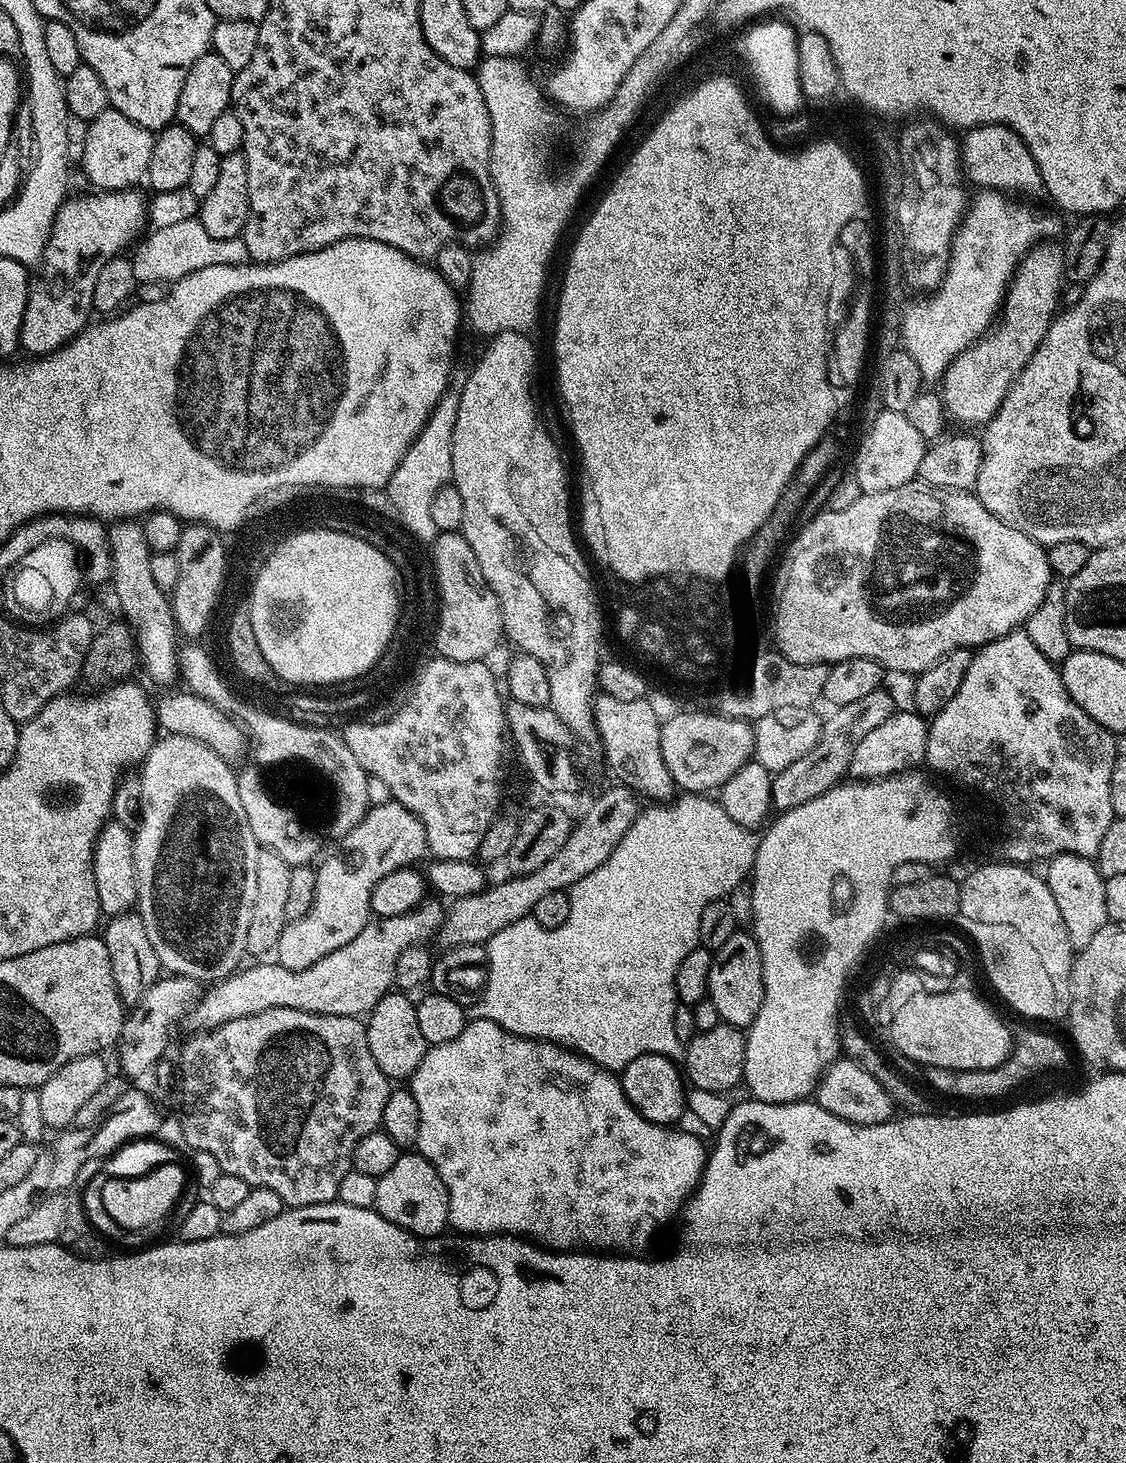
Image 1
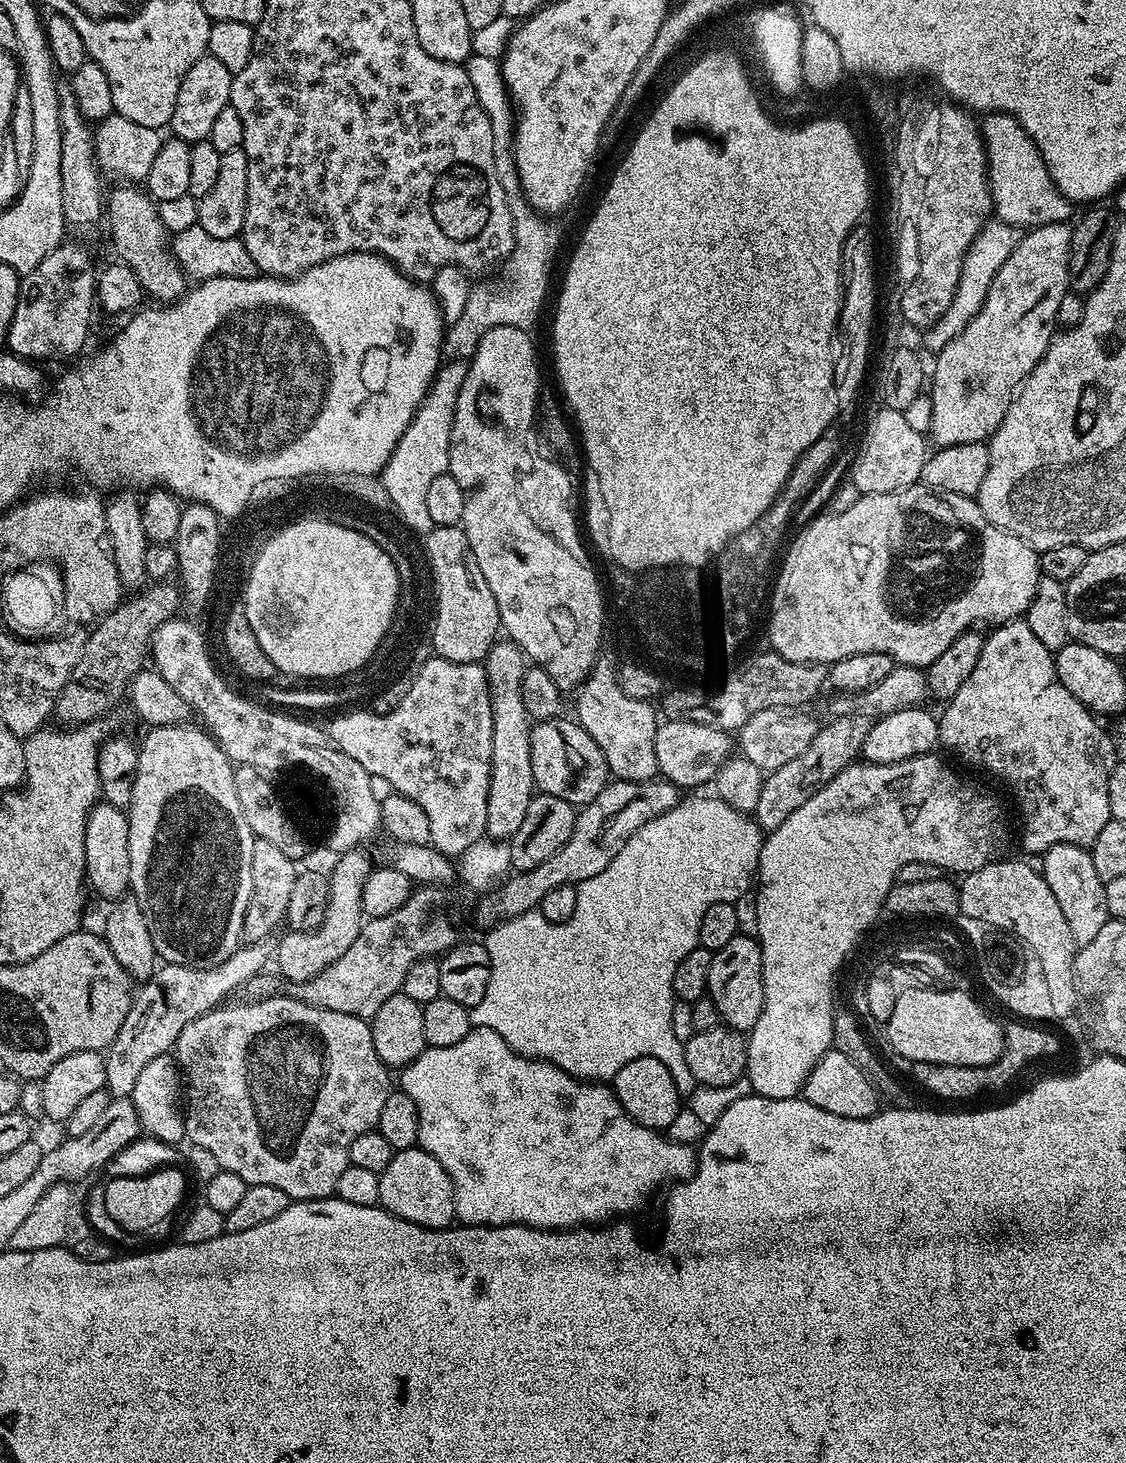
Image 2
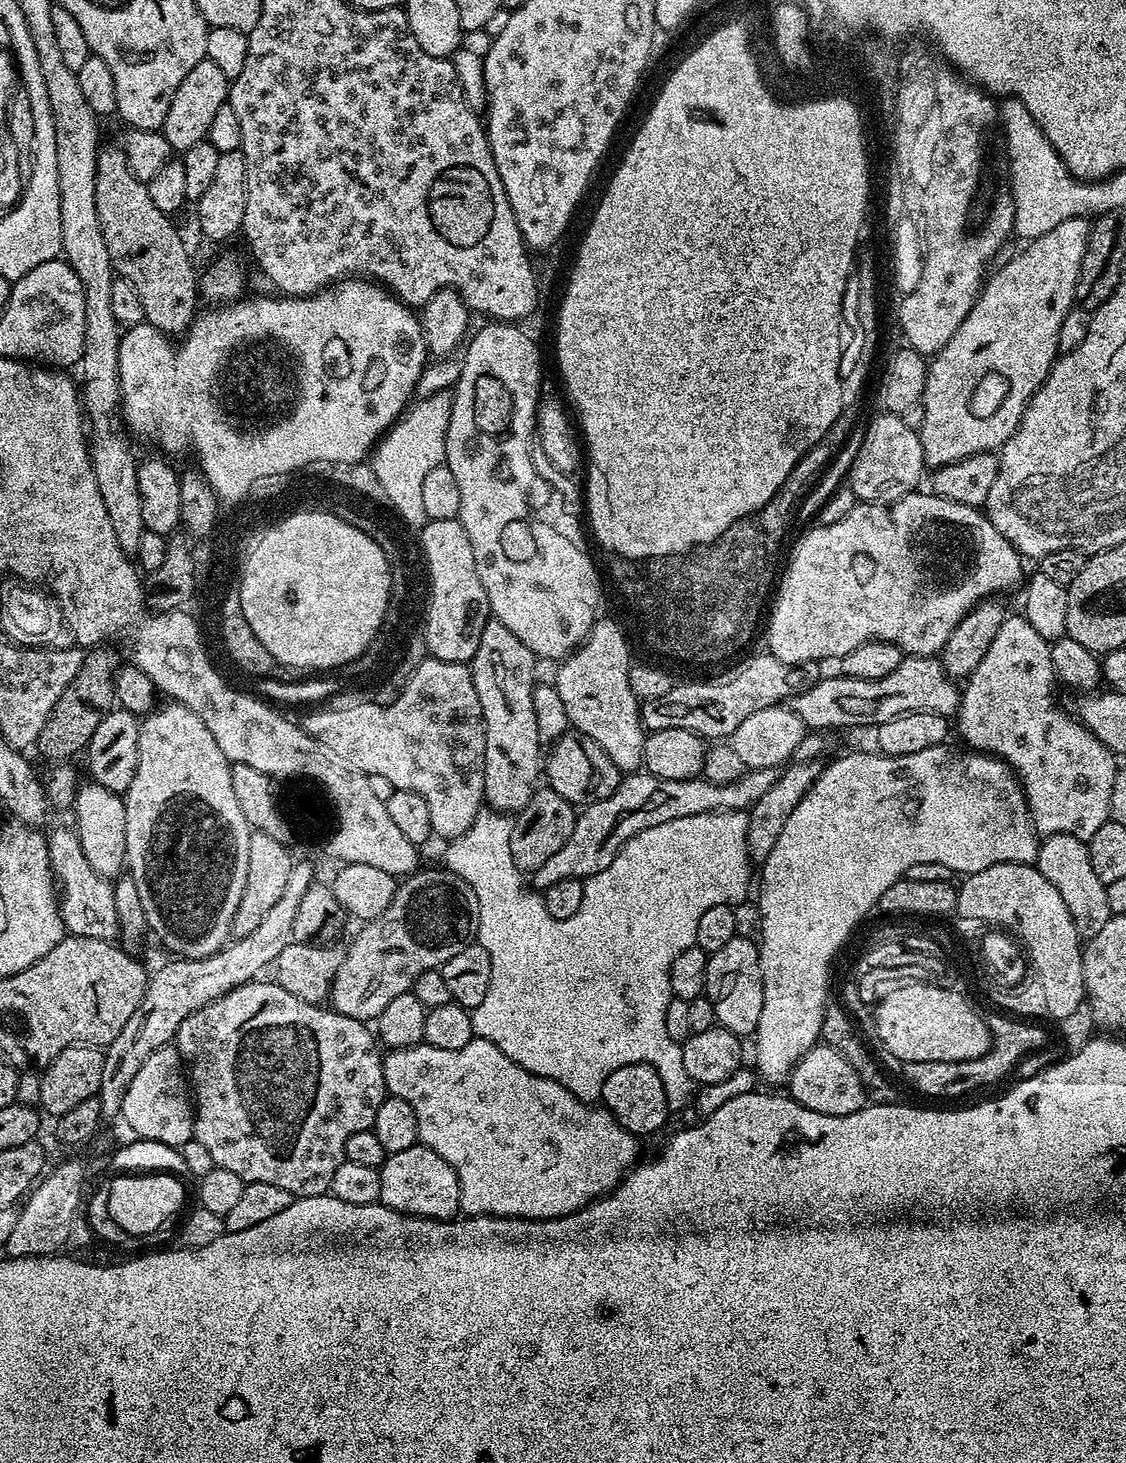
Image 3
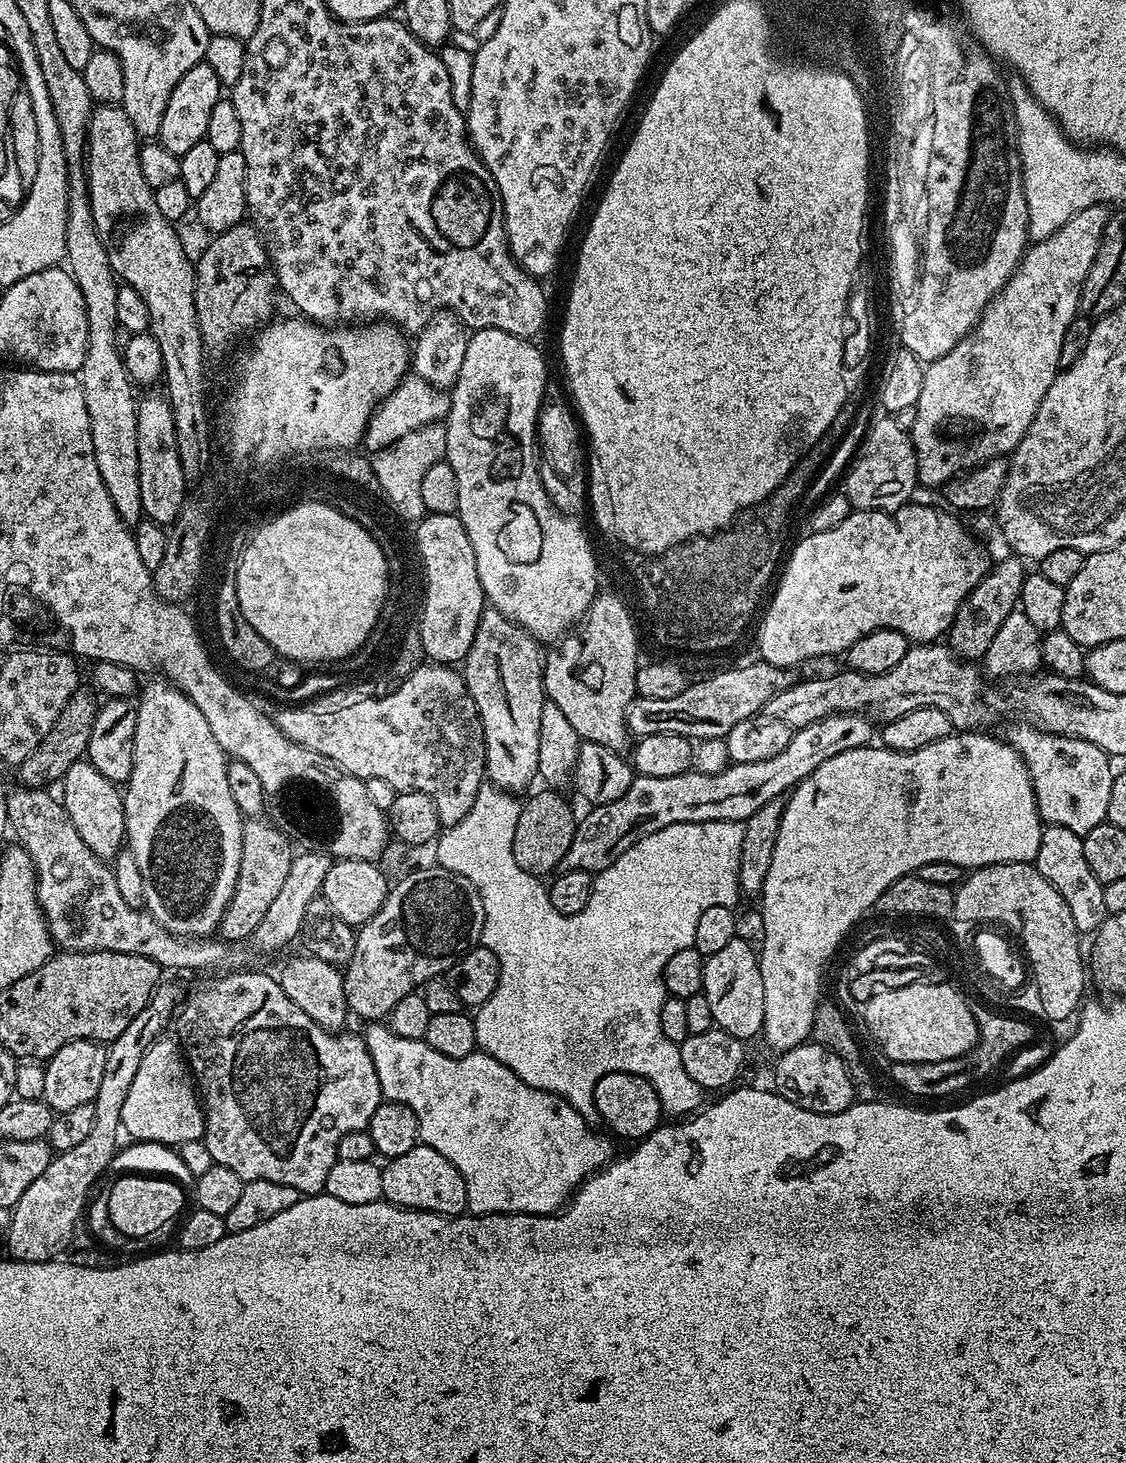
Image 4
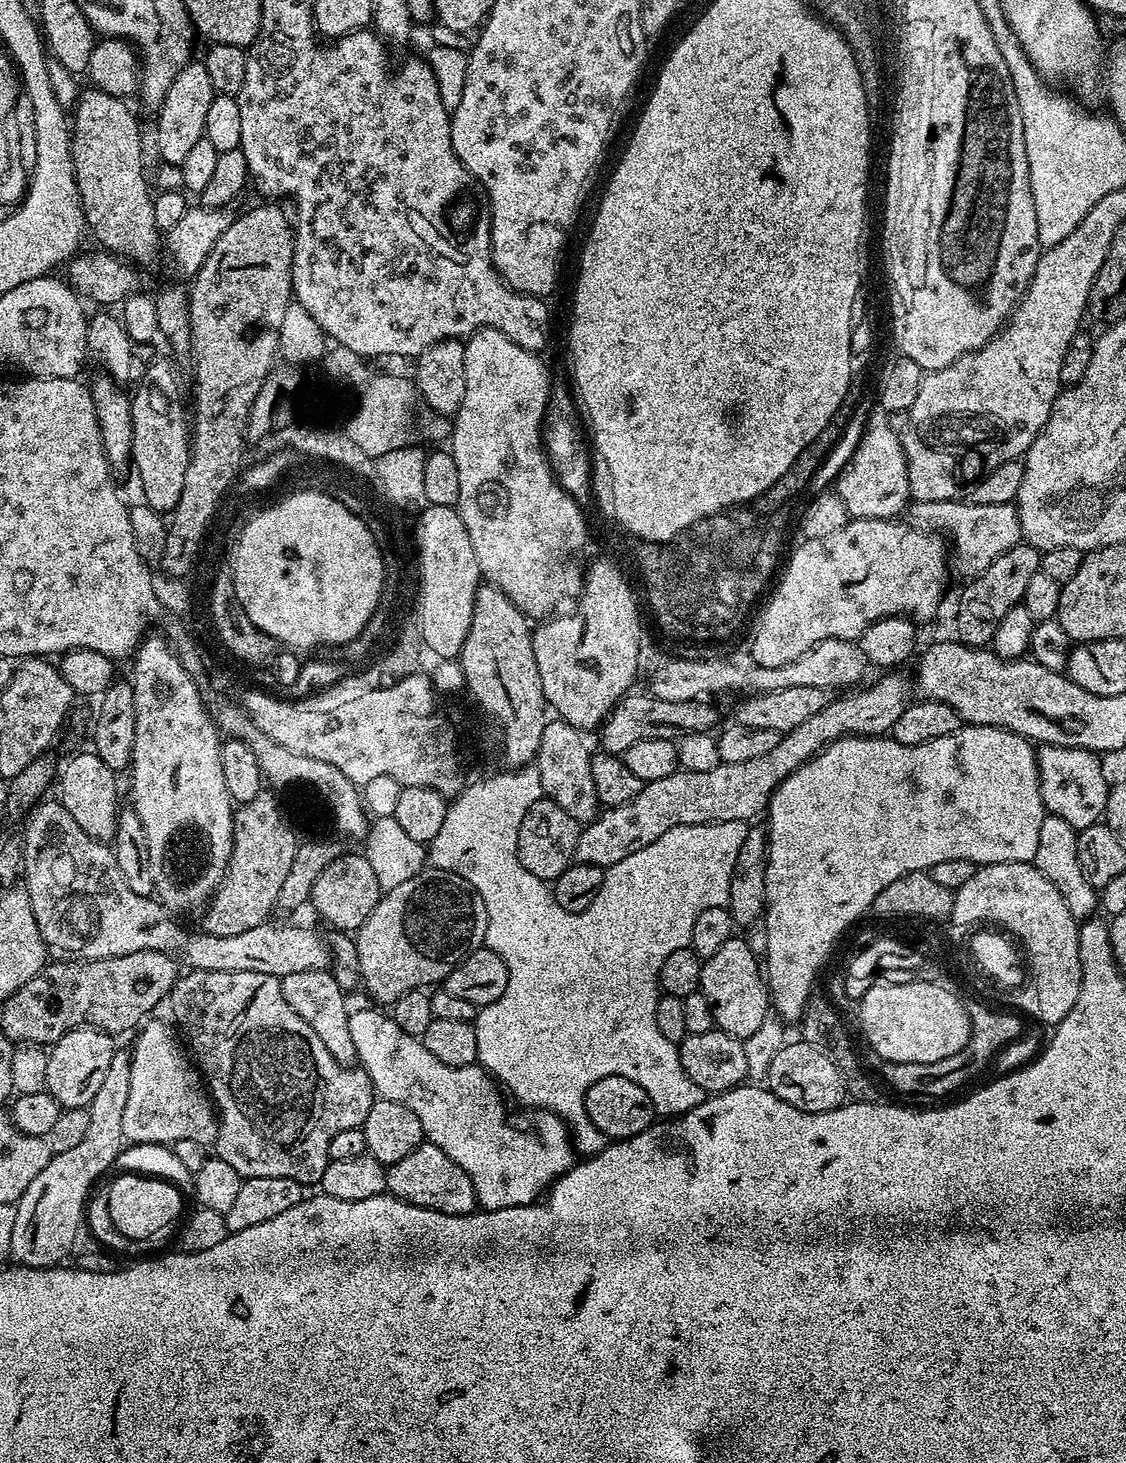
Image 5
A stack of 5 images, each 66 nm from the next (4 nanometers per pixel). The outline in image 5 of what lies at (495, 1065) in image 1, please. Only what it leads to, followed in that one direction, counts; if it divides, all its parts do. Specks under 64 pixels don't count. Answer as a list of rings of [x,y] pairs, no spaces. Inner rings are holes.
[[[371,1007],[348,1014],[359,1067],[370,1078],[377,1097],[402,1102],[402,1106],[410,1106],[418,1114],[425,1141],[438,1146],[446,1158],[466,1170],[481,1209],[502,1210],[537,1203],[577,1163],[573,1137],[561,1116],[540,1110],[532,1124],[536,1132],[515,1128],[504,1109],[505,1093],[485,1068],[479,1063],[446,1066],[426,1050],[423,1039],[406,1034],[387,1011]]]

